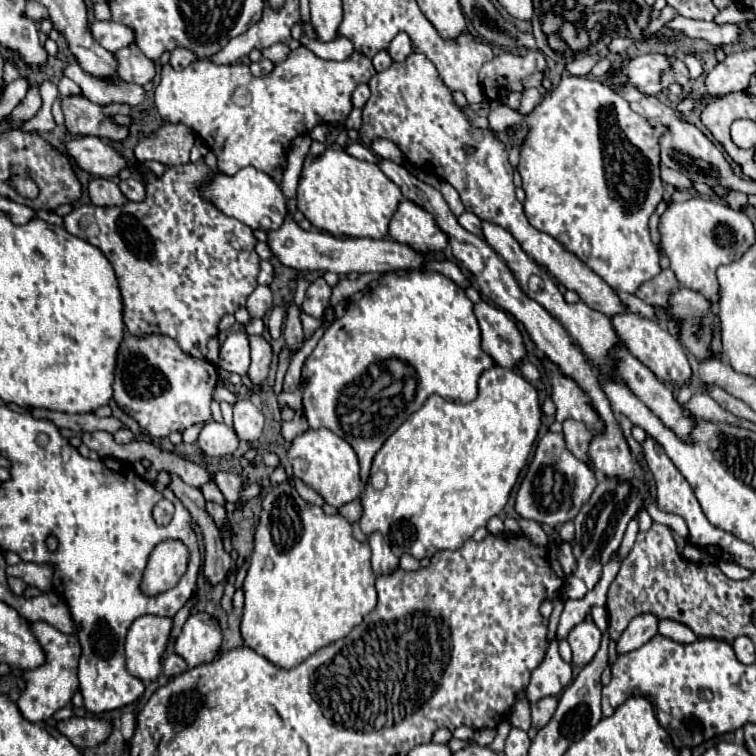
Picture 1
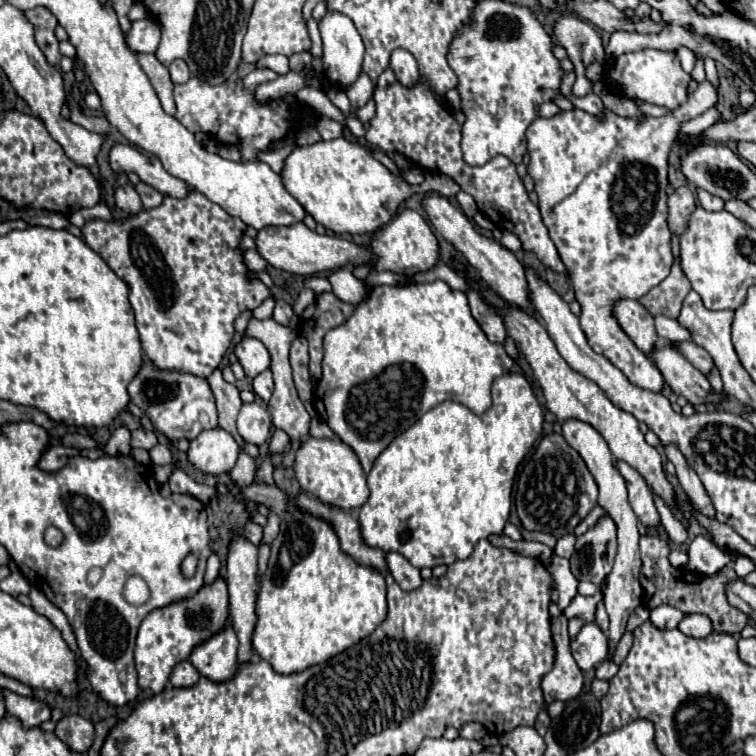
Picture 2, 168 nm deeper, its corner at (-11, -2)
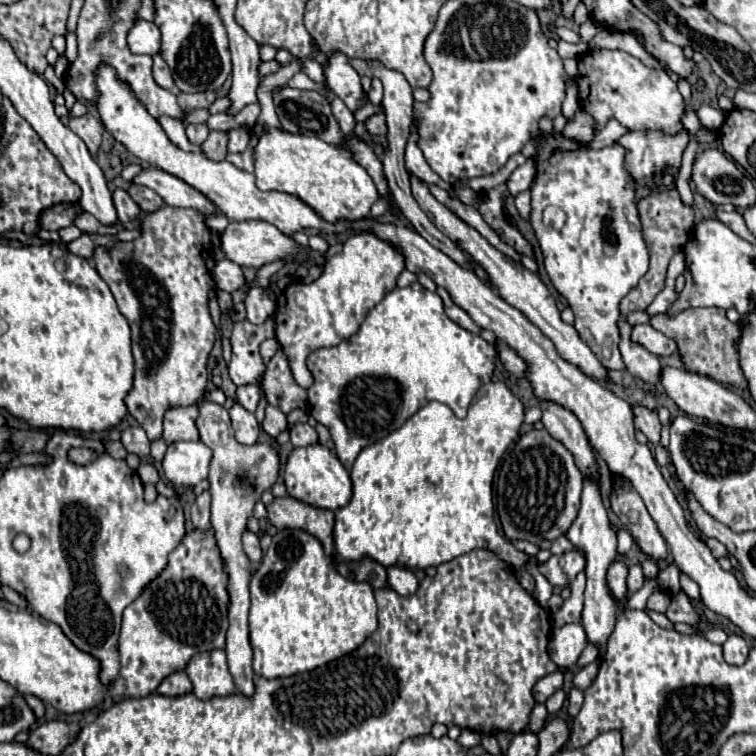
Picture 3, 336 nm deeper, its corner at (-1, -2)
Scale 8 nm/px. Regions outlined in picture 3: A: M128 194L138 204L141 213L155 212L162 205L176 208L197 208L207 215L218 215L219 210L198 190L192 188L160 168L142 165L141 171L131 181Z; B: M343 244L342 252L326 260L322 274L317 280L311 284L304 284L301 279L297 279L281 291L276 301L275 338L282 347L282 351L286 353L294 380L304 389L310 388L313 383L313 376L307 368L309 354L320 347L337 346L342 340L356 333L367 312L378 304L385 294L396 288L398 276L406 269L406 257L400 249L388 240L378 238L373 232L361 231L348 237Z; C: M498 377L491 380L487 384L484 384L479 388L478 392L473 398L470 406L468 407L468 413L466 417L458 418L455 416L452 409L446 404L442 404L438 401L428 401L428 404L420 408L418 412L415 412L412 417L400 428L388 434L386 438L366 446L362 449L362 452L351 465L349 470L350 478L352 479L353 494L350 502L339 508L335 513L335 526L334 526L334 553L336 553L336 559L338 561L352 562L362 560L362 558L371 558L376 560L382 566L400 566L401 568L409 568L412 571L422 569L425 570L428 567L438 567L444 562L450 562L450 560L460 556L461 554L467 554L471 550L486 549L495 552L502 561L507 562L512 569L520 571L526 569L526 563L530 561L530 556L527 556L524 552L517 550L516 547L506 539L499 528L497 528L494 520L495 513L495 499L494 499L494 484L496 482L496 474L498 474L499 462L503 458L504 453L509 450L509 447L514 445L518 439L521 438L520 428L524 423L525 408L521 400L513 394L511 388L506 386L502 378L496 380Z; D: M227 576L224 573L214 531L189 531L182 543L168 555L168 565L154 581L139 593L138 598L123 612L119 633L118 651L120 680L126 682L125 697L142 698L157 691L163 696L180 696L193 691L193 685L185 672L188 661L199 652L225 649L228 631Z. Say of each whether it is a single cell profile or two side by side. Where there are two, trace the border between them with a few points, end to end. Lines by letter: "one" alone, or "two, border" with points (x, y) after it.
A: two, border (132, 183), (149, 187), (165, 204)
B: one
C: one
D: two, border (184, 670), (178, 669), (170, 673), (157, 686), (157, 690)

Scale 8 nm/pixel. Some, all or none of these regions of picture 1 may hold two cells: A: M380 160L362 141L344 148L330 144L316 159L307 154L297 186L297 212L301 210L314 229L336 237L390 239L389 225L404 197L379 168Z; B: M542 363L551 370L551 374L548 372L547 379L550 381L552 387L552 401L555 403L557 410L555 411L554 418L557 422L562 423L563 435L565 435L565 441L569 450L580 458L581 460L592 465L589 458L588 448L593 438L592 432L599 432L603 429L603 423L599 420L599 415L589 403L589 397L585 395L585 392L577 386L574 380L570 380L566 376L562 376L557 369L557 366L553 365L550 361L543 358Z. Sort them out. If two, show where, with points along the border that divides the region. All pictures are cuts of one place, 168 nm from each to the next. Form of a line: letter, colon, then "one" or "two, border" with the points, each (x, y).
A: two, border (344, 148), (343, 150), (346, 153), (358, 159), (377, 164)
B: two, border (562, 423), (569, 417), (578, 419), (592, 431)

